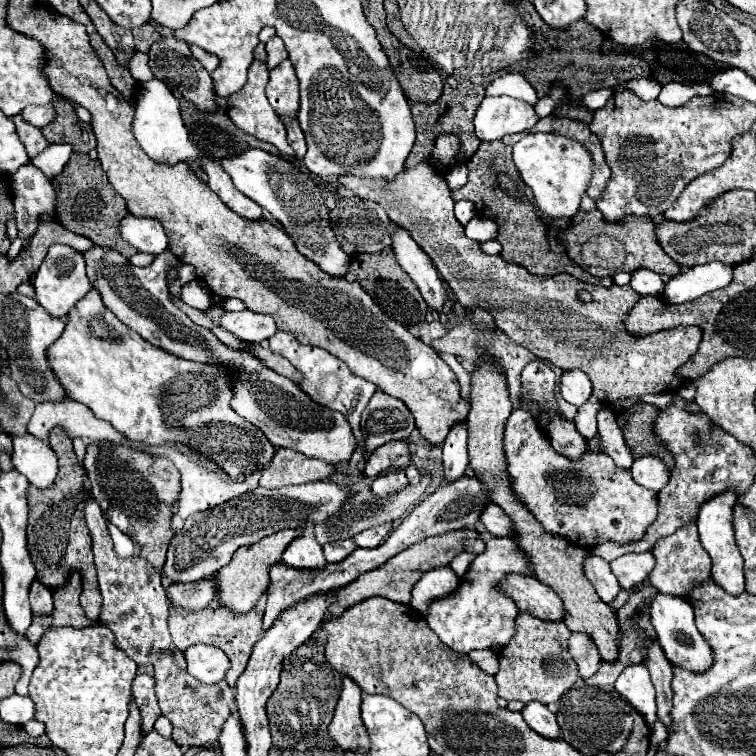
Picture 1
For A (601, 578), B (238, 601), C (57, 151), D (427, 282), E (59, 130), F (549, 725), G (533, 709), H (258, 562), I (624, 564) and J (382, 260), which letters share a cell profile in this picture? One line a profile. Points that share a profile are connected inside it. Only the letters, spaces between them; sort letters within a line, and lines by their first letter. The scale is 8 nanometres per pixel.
A
B H
C
D
E
F G
I
J

